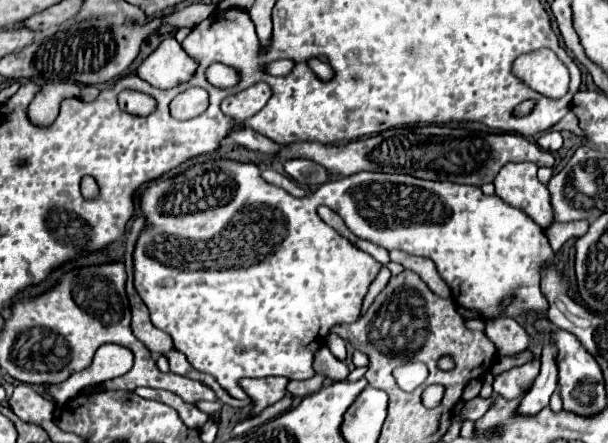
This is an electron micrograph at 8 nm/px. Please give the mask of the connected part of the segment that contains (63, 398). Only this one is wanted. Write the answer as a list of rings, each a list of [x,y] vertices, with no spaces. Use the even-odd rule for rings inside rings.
[[[104,344],[96,352],[90,368],[72,374],[64,384],[46,386],[46,390],[62,406],[68,400],[72,400],[72,396],[80,394],[84,388],[120,378],[130,368],[132,368],[132,352],[128,348],[122,348],[122,346],[116,346],[116,344],[112,344],[112,346]]]

